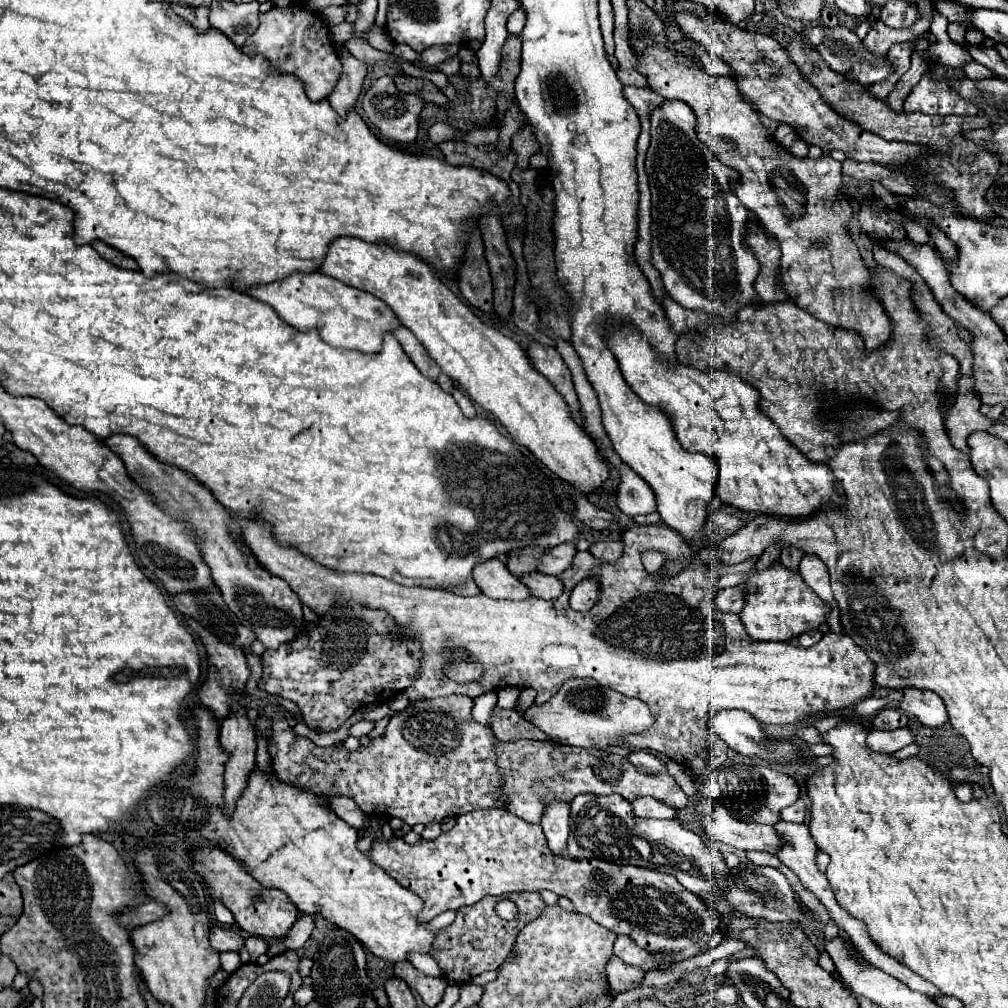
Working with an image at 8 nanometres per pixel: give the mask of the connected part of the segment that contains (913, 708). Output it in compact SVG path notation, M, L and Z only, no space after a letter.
M906 687L902 689L902 693L904 699L900 701L900 709L906 715L916 717L926 727L938 727L948 721L948 713L942 699L936 693L930 693L930 689Z

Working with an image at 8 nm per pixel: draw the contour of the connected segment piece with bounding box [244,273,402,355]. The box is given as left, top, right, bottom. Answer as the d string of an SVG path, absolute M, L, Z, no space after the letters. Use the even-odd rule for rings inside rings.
M294 273L284 281L250 287L244 289L244 293L268 303L292 327L300 331L316 329L326 343L360 353L380 353L384 333L392 333L402 325L394 311L372 293L344 285L342 281L322 273Z

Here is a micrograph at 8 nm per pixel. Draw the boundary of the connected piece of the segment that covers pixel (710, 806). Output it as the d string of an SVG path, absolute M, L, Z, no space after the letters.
M702 797L696 811L702 817L708 837L720 845L744 851L768 851L774 855L780 849L780 837L776 835L774 827L738 821L738 817L734 817L724 803L712 797Z

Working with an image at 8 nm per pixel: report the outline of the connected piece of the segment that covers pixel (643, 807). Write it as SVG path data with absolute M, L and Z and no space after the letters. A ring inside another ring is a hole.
M638 797L632 801L636 817L654 817L654 819L672 819L674 809L656 801L654 797Z

